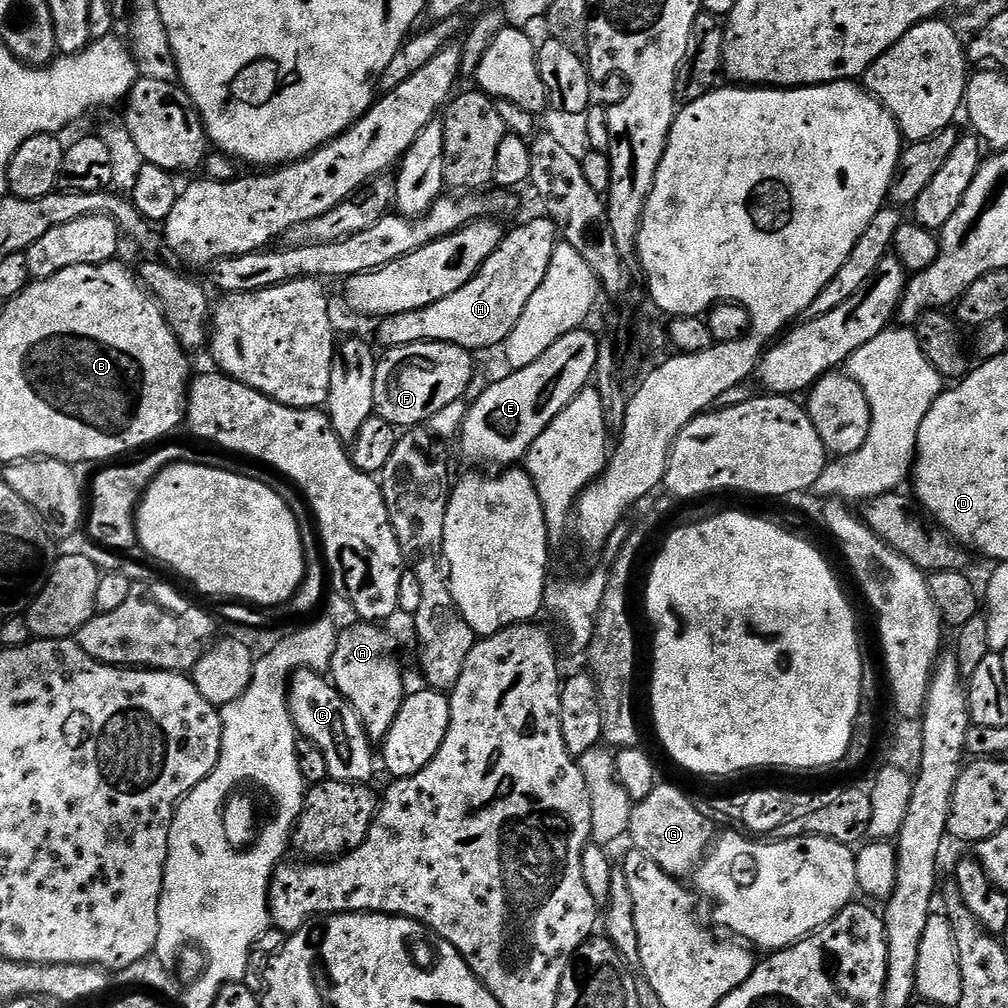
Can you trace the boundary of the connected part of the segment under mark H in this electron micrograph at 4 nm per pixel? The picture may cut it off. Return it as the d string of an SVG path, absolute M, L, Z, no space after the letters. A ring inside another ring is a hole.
M547 218L528 220L513 232L505 231L498 250L486 258L482 270L462 290L454 290L450 298L438 298L438 302L422 310L383 317L377 323L380 324L376 328L377 338L385 349L426 342L453 344L473 354L479 354L483 348L499 349L510 330L518 326L518 318L522 318L522 310L526 310L526 302L530 302L534 290L542 286L557 243L556 225Z

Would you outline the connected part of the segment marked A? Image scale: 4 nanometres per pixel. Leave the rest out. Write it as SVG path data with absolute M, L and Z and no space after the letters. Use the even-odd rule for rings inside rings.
M356 622L353 628L348 628L345 632L343 629L336 637L336 649L330 665L332 685L339 690L342 698L346 698L346 702L350 702L350 706L354 706L358 718L368 732L368 739L373 742L382 742L386 738L390 726L394 726L394 718L398 718L398 710L402 710L406 695L404 676L400 673L395 658L388 656L388 640L380 628L383 627L372 622Z

